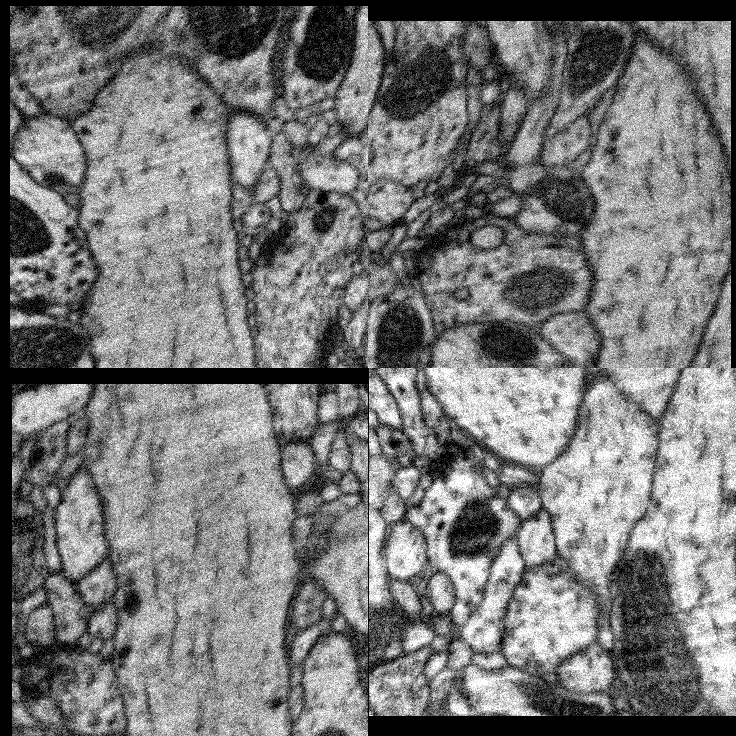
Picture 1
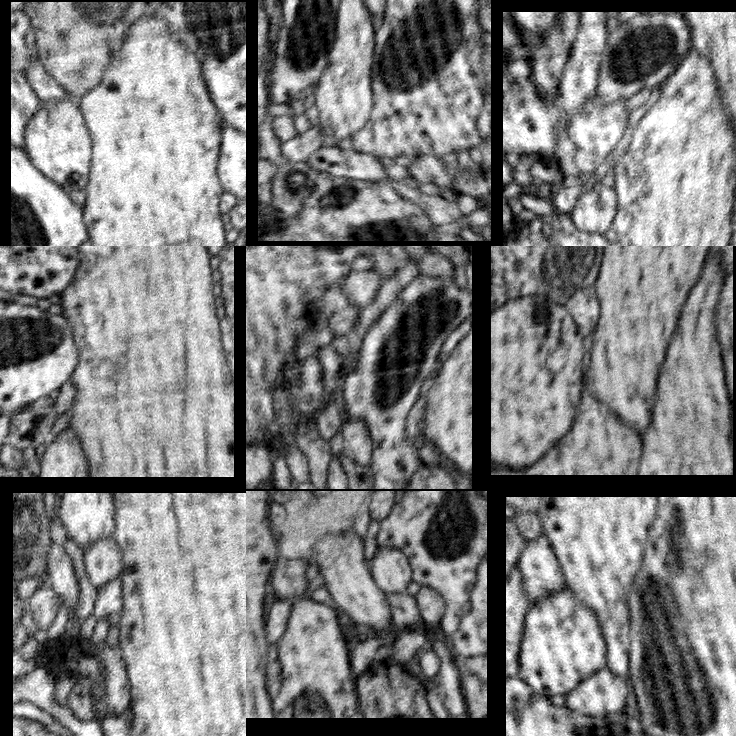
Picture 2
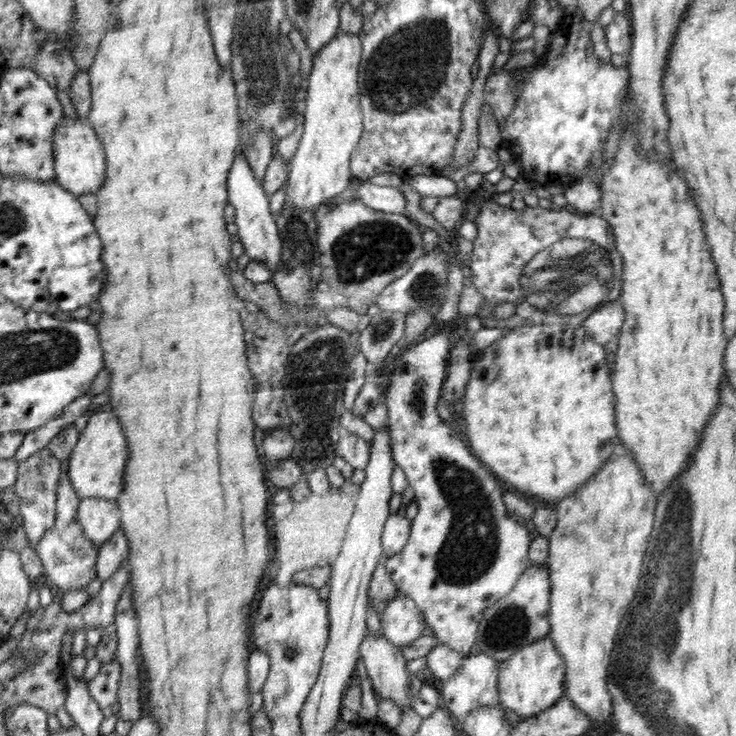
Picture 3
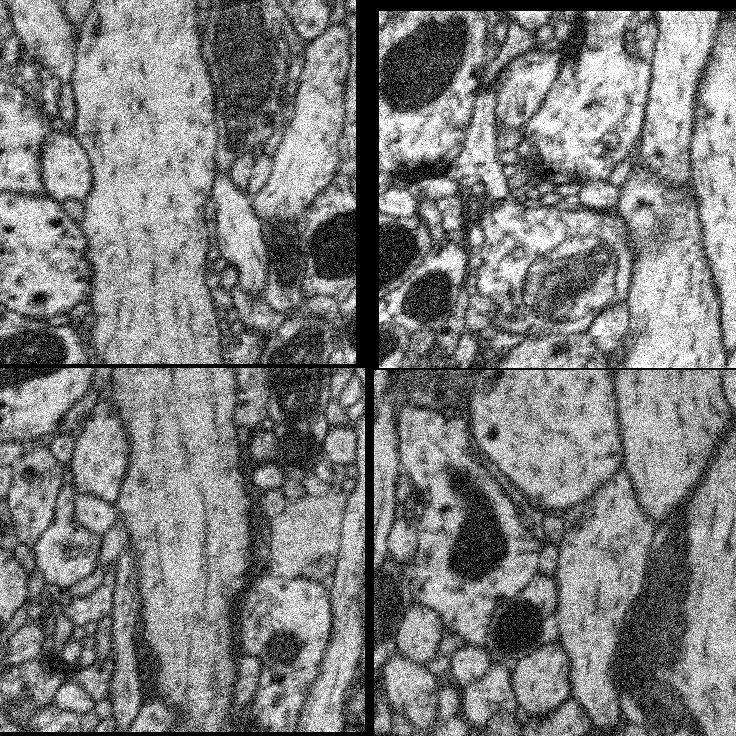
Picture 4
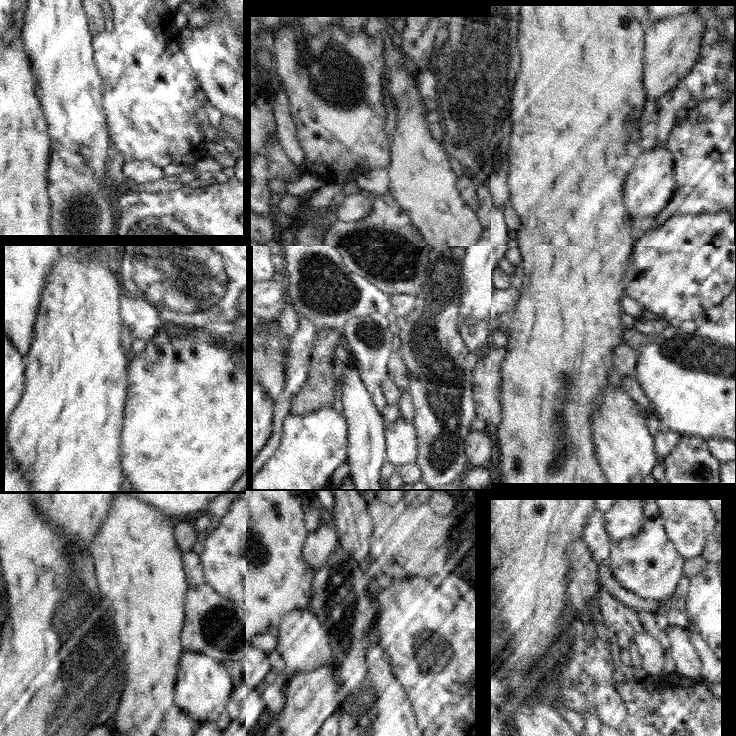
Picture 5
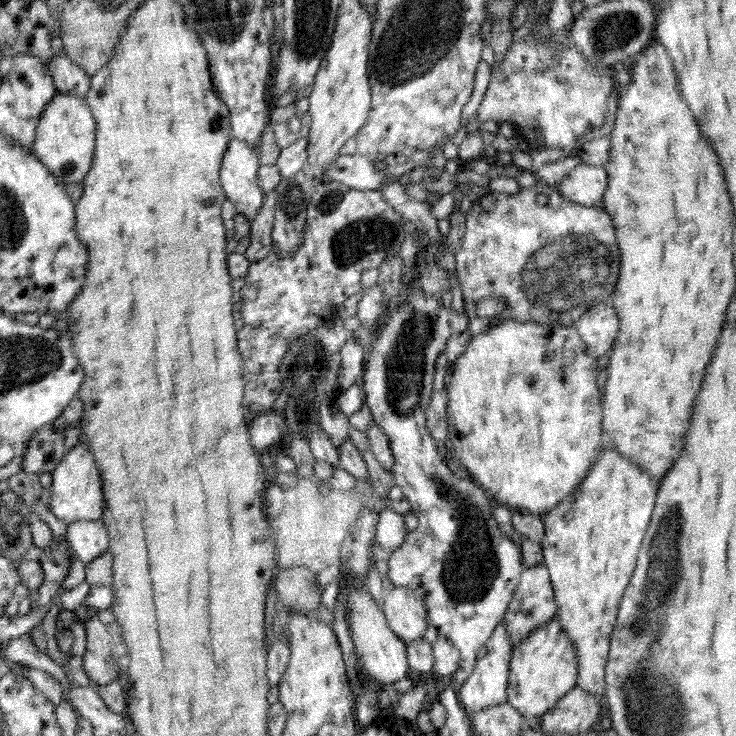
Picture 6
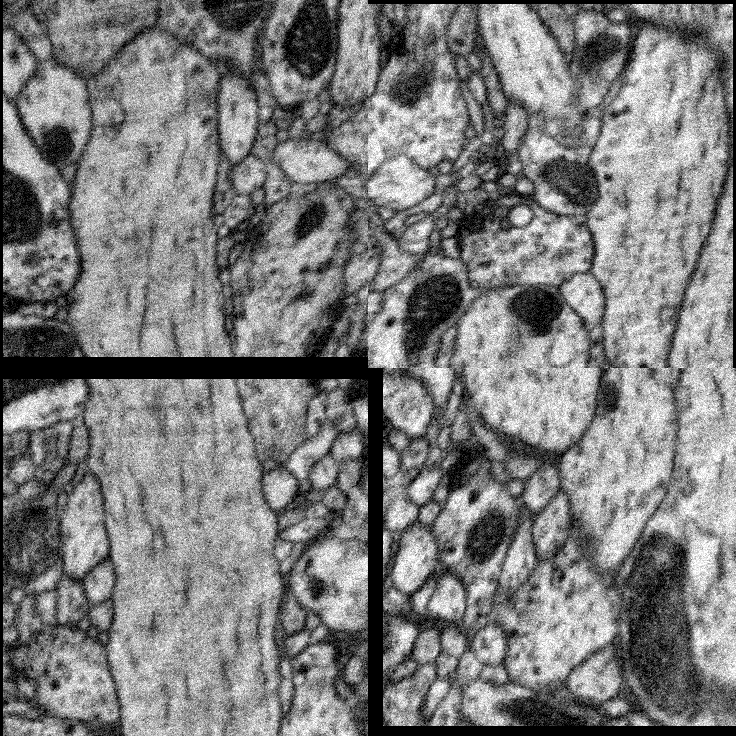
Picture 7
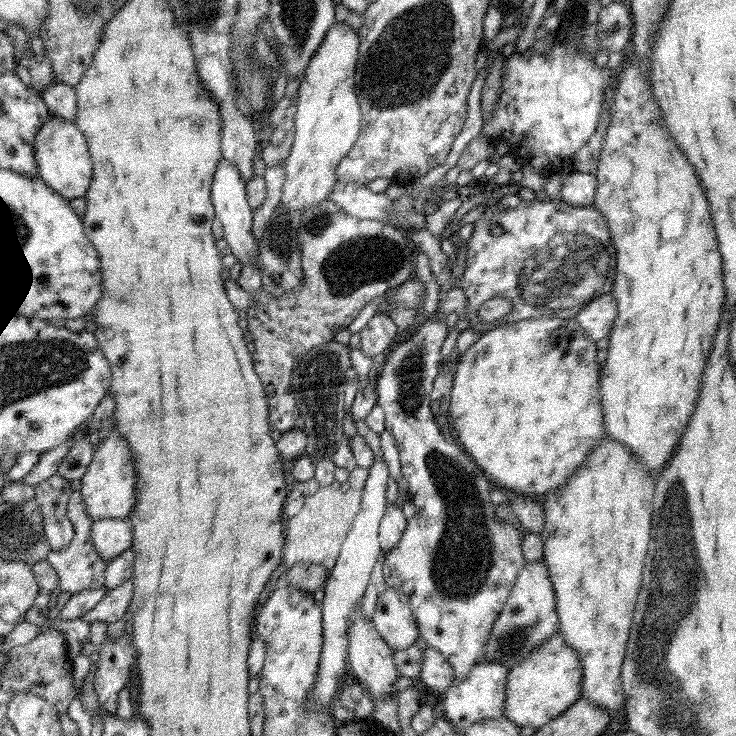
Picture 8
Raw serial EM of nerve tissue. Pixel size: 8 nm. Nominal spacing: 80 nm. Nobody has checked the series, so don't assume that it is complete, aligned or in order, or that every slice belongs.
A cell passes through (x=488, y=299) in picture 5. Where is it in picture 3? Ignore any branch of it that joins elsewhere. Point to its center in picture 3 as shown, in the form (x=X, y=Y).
(x=258, y=232)

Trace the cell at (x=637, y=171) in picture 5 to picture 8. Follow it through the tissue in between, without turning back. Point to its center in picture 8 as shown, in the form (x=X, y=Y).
(x=65, y=165)

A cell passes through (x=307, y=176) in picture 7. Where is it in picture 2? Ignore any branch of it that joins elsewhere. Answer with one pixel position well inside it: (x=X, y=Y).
(x=337, y=161)

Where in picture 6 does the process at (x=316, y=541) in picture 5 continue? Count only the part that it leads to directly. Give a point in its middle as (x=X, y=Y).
(x=391, y=529)

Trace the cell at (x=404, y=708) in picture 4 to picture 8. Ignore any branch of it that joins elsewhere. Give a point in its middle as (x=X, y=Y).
(x=370, y=659)

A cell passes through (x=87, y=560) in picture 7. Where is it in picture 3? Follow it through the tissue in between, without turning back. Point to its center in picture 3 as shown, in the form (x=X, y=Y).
(x=97, y=466)

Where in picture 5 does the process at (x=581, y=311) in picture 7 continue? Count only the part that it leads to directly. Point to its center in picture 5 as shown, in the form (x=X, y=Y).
(x=140, y=319)

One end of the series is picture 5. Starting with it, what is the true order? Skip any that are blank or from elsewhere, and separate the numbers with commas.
5, 4, 3, 8, 6, 2, 1, 7

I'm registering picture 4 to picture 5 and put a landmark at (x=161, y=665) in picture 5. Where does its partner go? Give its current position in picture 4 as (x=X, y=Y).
(x=580, y=664)

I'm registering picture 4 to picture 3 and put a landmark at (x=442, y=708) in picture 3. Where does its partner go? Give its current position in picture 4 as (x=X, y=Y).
(x=460, y=709)

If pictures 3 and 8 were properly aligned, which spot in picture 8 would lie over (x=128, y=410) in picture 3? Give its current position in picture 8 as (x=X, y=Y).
(x=143, y=424)

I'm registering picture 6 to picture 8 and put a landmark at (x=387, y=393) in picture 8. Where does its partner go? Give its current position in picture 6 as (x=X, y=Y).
(x=378, y=389)

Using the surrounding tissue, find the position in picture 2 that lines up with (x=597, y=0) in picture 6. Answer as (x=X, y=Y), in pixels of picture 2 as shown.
(x=629, y=23)

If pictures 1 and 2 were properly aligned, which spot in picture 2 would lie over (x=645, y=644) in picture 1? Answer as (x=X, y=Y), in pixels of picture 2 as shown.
(x=661, y=660)

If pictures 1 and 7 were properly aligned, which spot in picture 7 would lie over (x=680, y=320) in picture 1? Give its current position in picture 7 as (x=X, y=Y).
(x=668, y=281)

